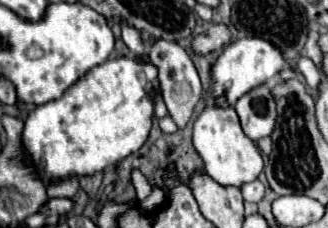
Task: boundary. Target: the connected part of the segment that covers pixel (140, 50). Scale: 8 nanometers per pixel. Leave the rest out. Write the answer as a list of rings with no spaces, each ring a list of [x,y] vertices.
[[[121,22],[121,30],[123,30],[123,42],[129,46],[129,50],[141,58],[141,60],[147,60],[147,54],[145,54],[145,46],[141,42],[141,36],[135,28],[131,28],[127,22]]]

